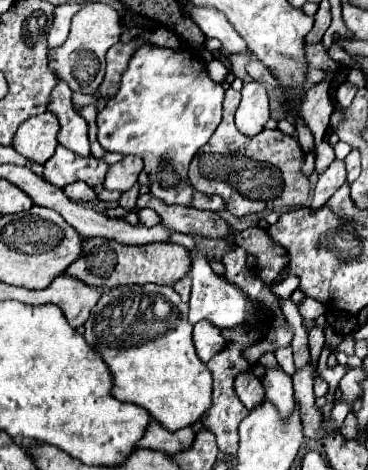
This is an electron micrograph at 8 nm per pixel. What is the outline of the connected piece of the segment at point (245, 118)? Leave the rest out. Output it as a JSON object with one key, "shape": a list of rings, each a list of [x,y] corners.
{"shape":[[[258,81],[244,83],[242,101],[236,111],[236,127],[244,135],[254,137],[260,131],[264,131],[268,119],[270,119],[270,101],[266,89]]]}

